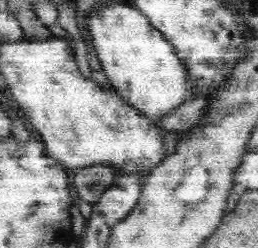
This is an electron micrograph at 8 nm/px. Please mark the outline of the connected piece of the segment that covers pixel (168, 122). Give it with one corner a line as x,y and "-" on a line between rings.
200,97
190,99
175,108
171,113
159,118
163,130
176,132
178,130
189,131
205,117
205,110
208,106
208,99

